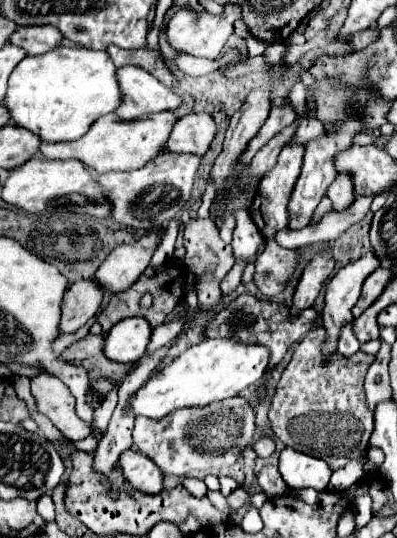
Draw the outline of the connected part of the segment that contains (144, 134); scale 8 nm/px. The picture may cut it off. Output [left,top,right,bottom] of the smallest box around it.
[39,111,175,173]

